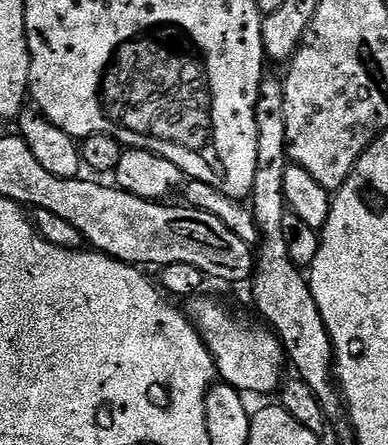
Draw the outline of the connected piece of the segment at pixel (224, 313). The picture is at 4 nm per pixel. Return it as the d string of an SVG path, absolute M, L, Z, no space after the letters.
M192 298L187 301L186 315L196 329L216 363L219 379L241 394L272 392L279 389L286 373L286 357L275 332L267 326L255 328L244 316L216 300Z

